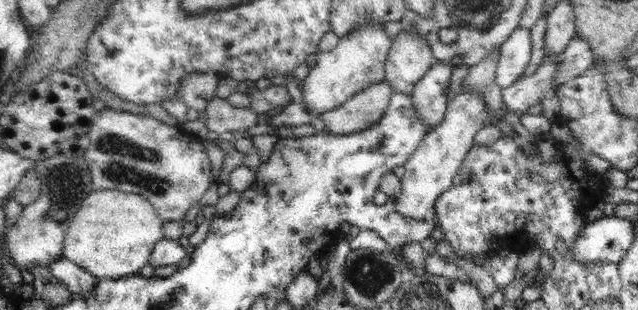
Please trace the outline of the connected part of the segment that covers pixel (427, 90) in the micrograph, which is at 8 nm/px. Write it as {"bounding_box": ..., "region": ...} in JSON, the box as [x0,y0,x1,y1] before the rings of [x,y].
{"bounding_box":[413,61,452,133],"region":[[[434,61],[432,68],[414,88],[413,104],[426,126],[426,133],[444,120],[450,98],[446,90],[450,87],[452,71],[452,64]]]}

